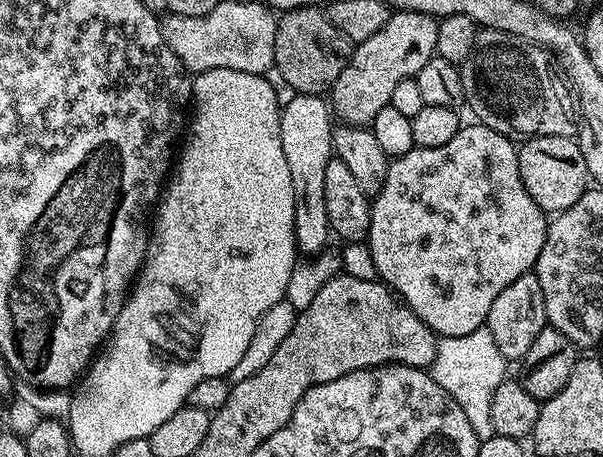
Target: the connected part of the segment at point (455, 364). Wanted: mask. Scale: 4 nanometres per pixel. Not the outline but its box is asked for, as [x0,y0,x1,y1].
[431,326,507,440]

